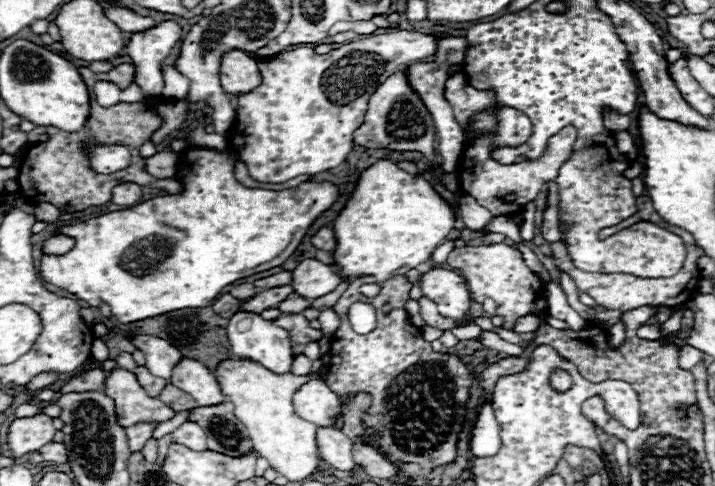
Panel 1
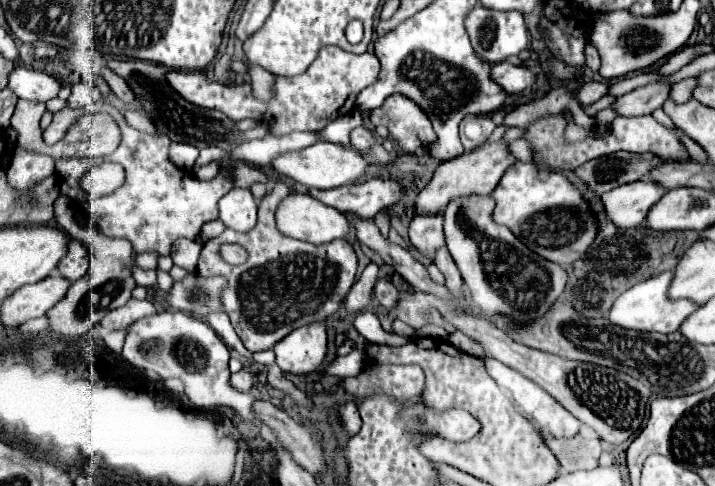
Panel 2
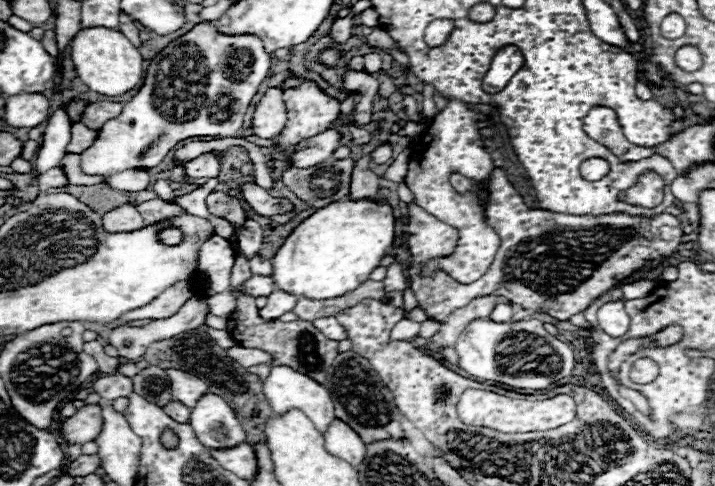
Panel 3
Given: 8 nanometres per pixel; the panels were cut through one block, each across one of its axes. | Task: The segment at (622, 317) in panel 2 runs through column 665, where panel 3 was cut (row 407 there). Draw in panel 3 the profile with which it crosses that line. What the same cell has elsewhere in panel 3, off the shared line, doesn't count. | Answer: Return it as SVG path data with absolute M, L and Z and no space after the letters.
M276 366L270 372L268 380L264 382L264 396L268 398L268 402L276 414L286 414L286 410L292 410L292 408L302 410L304 414L308 414L308 418L314 422L314 426L320 432L324 432L330 426L330 422L336 418L334 416L334 404L332 404L328 390L322 384L318 384L316 380L308 378L306 374L292 370L290 366Z

